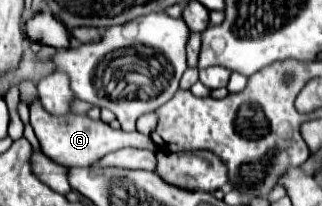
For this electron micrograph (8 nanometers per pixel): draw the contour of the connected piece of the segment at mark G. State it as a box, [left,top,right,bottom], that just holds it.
[30,101,156,167]

